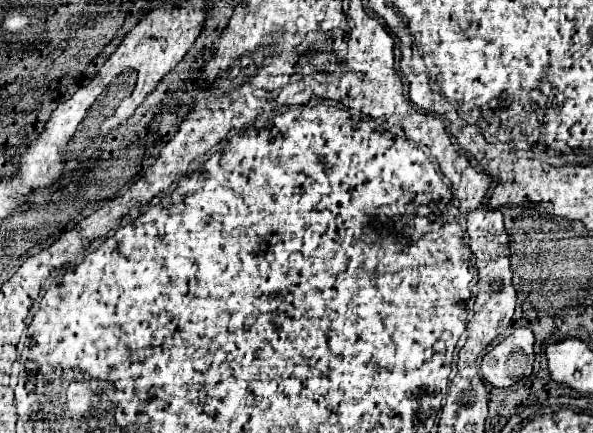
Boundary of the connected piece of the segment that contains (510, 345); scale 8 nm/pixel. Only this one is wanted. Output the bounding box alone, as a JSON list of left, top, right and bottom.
[480,327,534,389]

